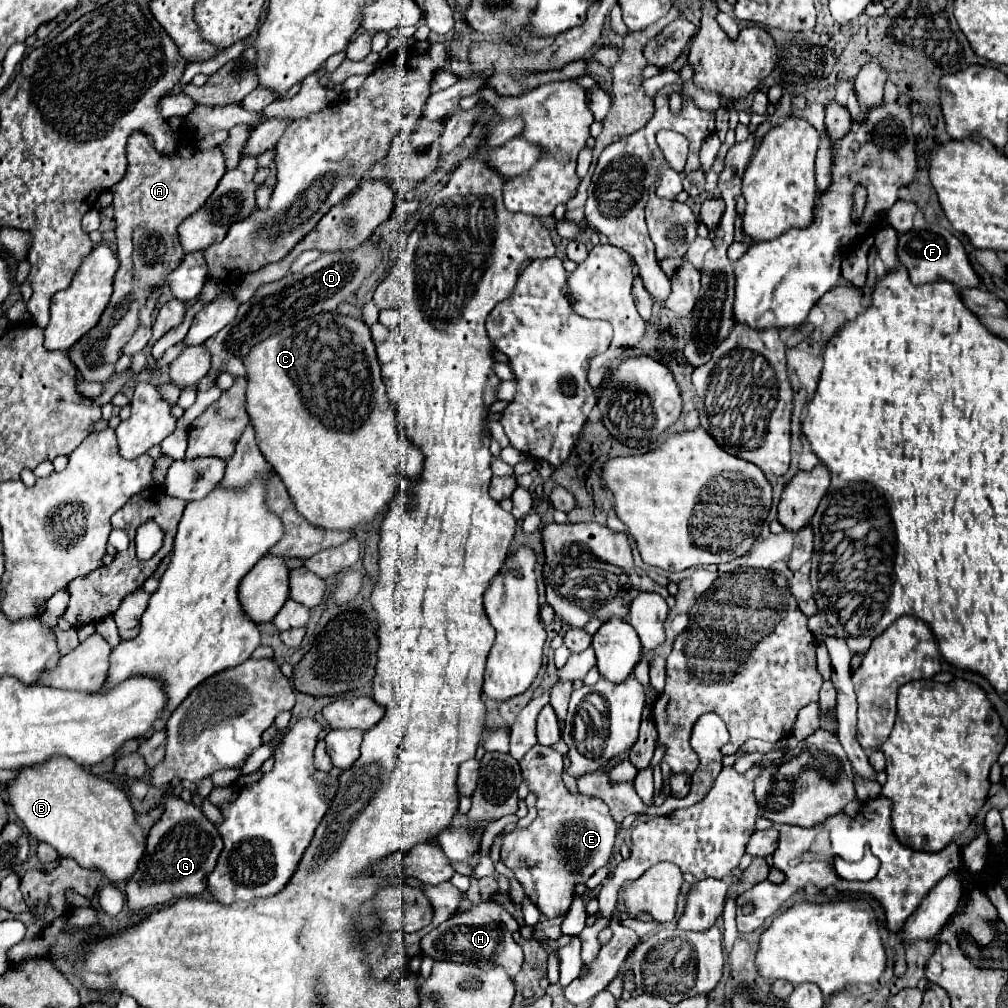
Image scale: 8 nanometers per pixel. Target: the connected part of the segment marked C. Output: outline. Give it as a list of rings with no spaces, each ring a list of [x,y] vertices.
[[[338,311],[300,319],[254,345],[242,361],[248,379],[248,415],[256,431],[256,443],[266,461],[282,477],[300,515],[312,525],[356,531],[388,509],[398,485],[404,485],[404,471],[408,471],[408,483],[416,483],[422,453],[400,437],[398,415],[390,407],[370,329],[362,319],[340,315]]]

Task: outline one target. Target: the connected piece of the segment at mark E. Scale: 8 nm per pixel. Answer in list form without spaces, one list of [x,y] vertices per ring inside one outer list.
[[[536,743],[526,755],[520,759],[522,779],[528,783],[528,791],[536,795],[536,821],[526,829],[514,829],[504,835],[500,859],[514,873],[514,879],[522,885],[524,895],[540,909],[546,919],[554,919],[558,915],[566,915],[574,897],[574,887],[578,883],[586,883],[610,857],[614,839],[616,839],[616,823],[608,813],[608,805],[598,797],[586,797],[582,793],[570,793],[562,783],[562,755],[552,747],[544,747]]]

